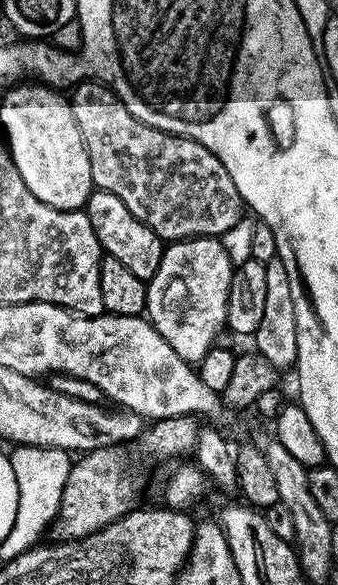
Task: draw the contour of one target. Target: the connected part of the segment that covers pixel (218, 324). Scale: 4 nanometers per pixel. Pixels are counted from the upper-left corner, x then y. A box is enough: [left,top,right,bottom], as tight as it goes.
[146,237,235,365]

